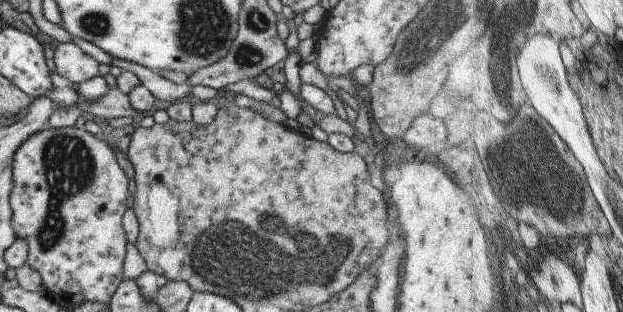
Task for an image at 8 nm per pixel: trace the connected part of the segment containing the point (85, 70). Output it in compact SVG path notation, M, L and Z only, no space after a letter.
M57 43L53 59L56 72L74 84L99 76L99 64L73 43Z

